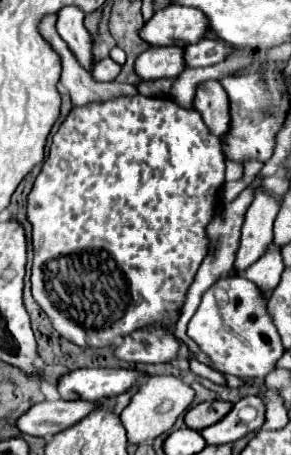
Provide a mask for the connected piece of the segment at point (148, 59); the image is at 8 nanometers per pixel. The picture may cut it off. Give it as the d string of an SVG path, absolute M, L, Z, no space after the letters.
M149 47L135 61L135 73L141 81L173 79L185 65L181 65L181 47Z

